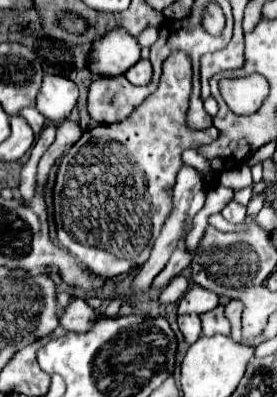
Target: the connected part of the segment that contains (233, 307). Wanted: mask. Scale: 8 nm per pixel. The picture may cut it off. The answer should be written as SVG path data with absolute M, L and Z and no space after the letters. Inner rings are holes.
M229 301L223 307L225 307L225 317L231 323L231 339L241 341L241 309L243 309L243 305L239 301Z

